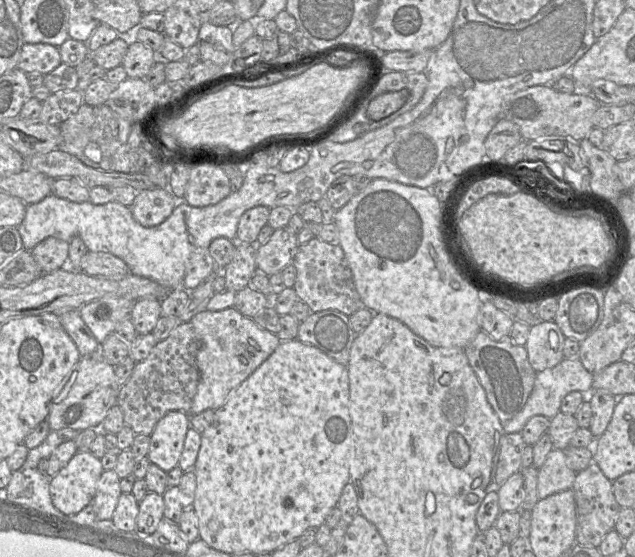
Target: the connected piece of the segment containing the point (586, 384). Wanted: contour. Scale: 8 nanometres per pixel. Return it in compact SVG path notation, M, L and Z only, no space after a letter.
M564 358L559 364L550 369L537 372L534 388L524 407L510 420L503 423L505 433L522 431L527 421L535 415L543 415L552 419L560 411L563 398L570 392L580 391L584 394L592 392L593 374L589 372L577 358Z

